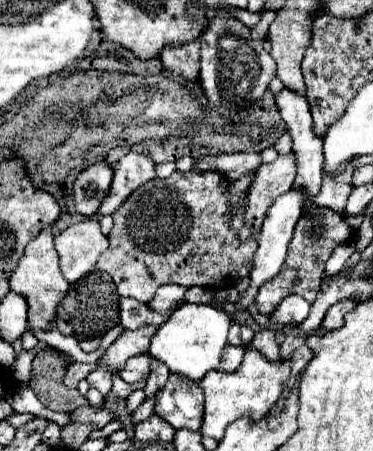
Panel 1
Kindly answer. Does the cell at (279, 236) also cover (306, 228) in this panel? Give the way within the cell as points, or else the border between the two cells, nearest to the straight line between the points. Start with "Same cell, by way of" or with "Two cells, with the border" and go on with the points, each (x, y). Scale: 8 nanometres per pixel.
Two cells, with the border (255, 299), (258, 290), (267, 281), (274, 278), (284, 265), (289, 252), (289, 245), (293, 238), (294, 228), (309, 202)

